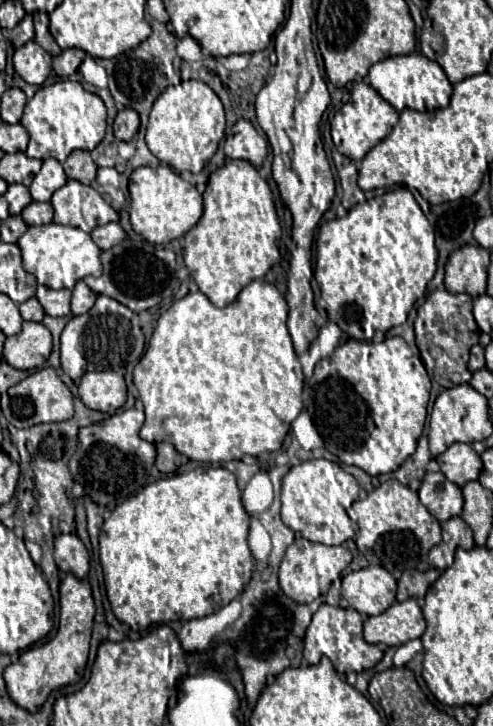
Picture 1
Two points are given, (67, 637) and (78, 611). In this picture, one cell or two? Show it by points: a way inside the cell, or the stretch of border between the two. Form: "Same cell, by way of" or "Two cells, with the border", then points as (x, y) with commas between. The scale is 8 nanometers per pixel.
Same cell, by way of (73, 620)

